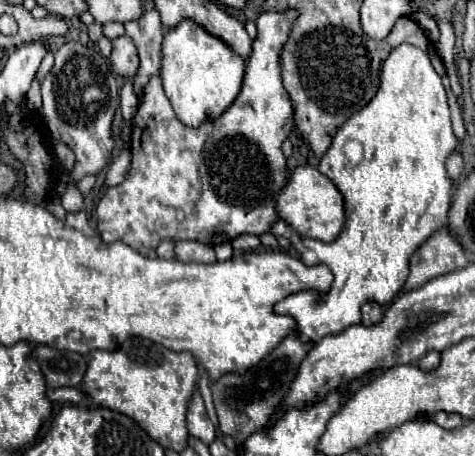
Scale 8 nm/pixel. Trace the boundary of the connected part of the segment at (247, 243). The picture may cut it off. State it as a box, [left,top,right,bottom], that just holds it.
[231,234,261,251]

